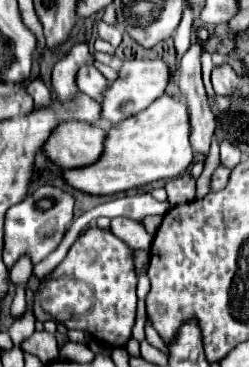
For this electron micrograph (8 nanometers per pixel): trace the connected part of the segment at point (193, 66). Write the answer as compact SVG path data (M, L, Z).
M196 27L196 43L186 51L180 63L180 91L186 95L186 105L188 107L200 107L208 105L208 95L204 87L202 75L200 75L200 51L202 51L202 41L208 39L208 29L206 27Z

